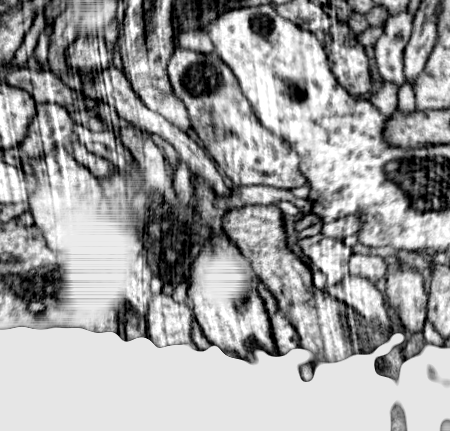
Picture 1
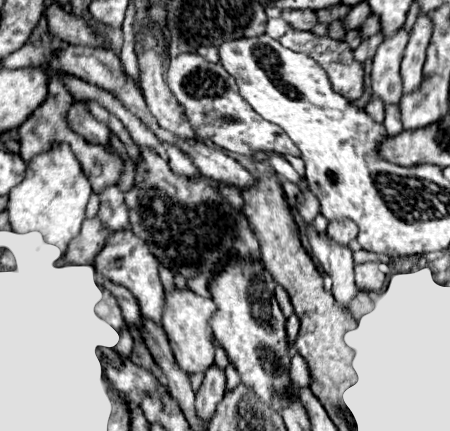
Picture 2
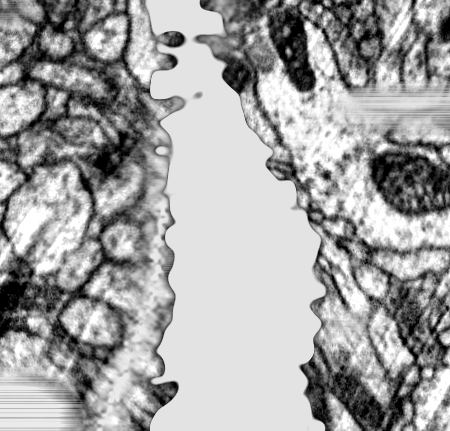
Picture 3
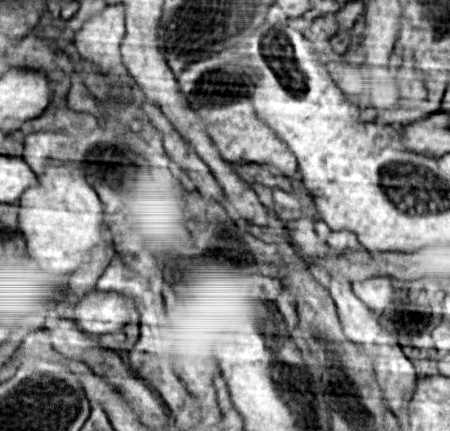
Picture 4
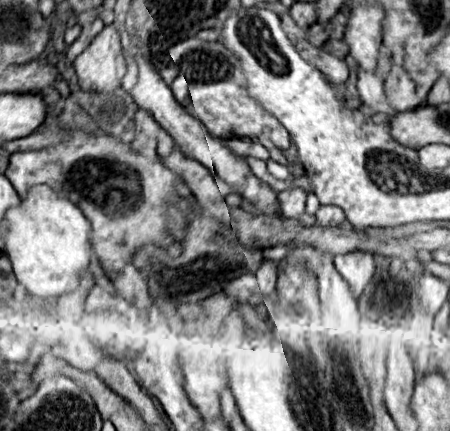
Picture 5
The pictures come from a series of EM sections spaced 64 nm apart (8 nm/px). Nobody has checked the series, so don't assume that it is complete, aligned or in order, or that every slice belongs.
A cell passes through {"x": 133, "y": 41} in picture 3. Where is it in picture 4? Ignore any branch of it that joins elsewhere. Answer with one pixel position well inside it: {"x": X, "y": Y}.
{"x": 140, "y": 54}

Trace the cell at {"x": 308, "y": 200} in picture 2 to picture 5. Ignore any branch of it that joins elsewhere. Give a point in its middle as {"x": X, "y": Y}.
{"x": 280, "y": 171}

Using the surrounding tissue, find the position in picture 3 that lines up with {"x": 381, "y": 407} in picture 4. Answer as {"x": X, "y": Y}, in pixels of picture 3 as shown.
{"x": 386, "y": 397}

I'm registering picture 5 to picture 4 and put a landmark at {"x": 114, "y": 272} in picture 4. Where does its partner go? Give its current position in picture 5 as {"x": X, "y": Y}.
{"x": 100, "y": 290}

